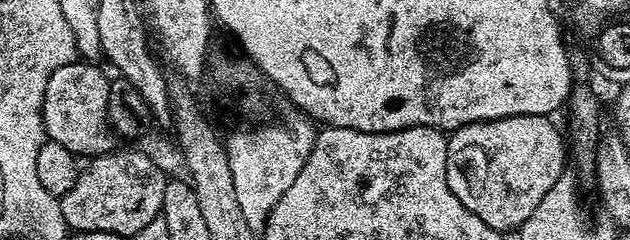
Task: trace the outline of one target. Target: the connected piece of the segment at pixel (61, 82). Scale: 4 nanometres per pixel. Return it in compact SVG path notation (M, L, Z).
M74 62L53 70L44 89L41 109L46 137L76 156L85 154L87 158L110 153L115 143L106 116L110 79L95 66L91 62Z

